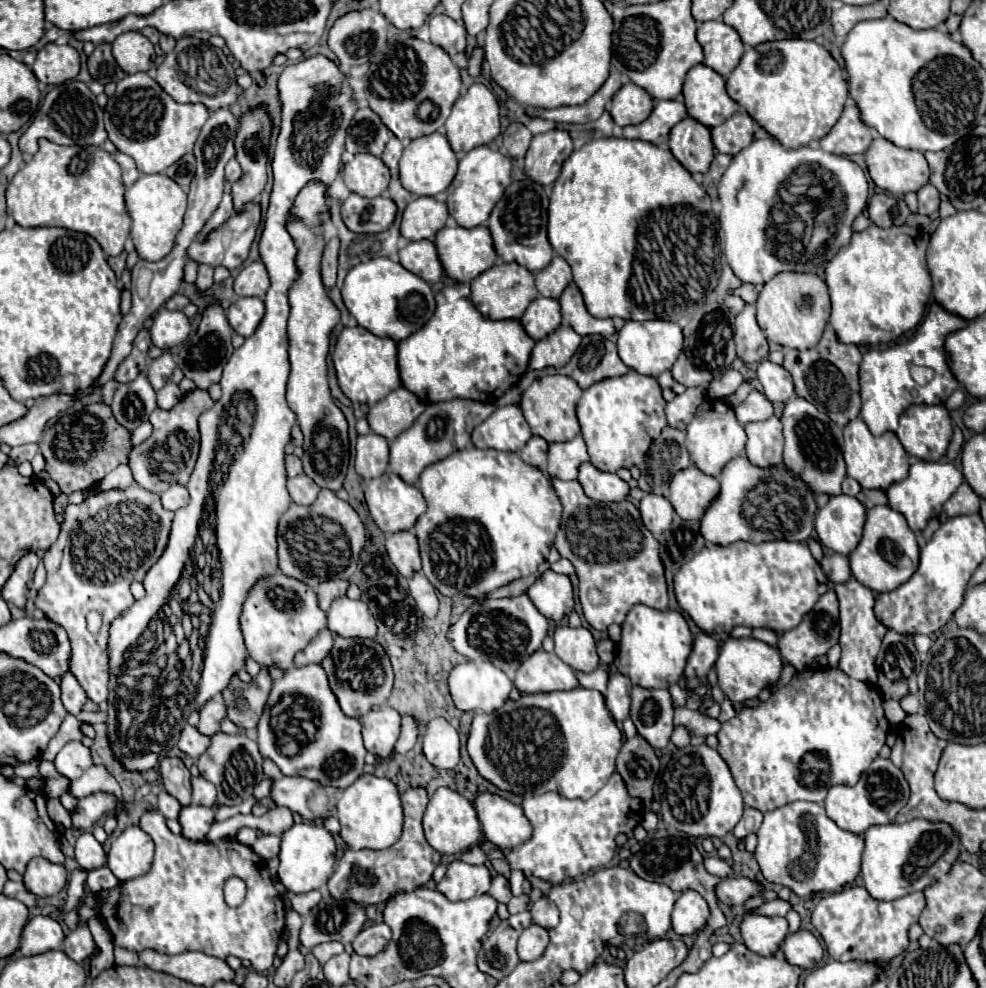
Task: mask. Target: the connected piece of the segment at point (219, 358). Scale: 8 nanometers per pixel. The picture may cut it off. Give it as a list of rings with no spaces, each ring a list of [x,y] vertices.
[[[201,320],[199,328],[195,334],[191,334],[181,350],[179,350],[179,368],[183,370],[185,378],[193,380],[197,388],[209,390],[209,386],[213,382],[221,380],[221,372],[223,366],[227,364],[227,360],[233,354],[233,346],[231,346],[231,332],[233,328],[229,326],[227,320]]]

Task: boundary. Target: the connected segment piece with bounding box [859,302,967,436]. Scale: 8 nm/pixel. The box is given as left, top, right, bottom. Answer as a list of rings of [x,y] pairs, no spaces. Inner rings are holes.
[[[933,302],[929,306],[931,310],[925,314],[923,322],[917,326],[915,334],[903,342],[903,344],[893,344],[889,348],[881,350],[867,350],[863,354],[859,378],[861,378],[861,418],[869,426],[873,436],[881,436],[887,430],[897,430],[897,420],[899,416],[911,405],[921,404],[945,404],[945,400],[951,396],[953,390],[959,388],[957,378],[953,376],[947,356],[945,356],[945,336],[961,330],[967,326],[965,318],[959,318],[957,314],[947,312],[943,306]],[[909,366],[929,366],[935,370],[935,378],[929,380],[925,386],[915,384],[915,380],[909,374]]]

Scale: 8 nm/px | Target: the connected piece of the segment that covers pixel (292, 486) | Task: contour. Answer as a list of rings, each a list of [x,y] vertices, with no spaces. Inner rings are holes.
[[[299,474],[299,476],[287,480],[287,490],[289,490],[291,500],[295,504],[309,506],[311,502],[315,502],[315,498],[317,498],[317,494],[319,494],[321,488],[307,474]]]

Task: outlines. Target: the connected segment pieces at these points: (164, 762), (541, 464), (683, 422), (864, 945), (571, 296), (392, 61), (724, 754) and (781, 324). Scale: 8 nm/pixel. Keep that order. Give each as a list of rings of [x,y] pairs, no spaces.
[[[165,756],[159,760],[159,772],[165,784],[165,790],[175,796],[181,806],[191,804],[191,774],[181,758]]]
[[[533,436],[527,442],[527,446],[519,452],[519,456],[523,458],[523,462],[527,462],[527,464],[539,468],[541,472],[545,472],[545,468],[547,468],[547,446],[549,444],[543,438]]]
[[[687,388],[683,394],[675,396],[667,404],[667,410],[665,410],[669,426],[677,428],[677,430],[685,430],[695,414],[695,410],[699,408],[699,404],[705,400],[705,396],[707,396],[705,388]]]
[[[847,886],[841,892],[821,898],[811,914],[811,922],[815,930],[821,934],[827,954],[833,960],[875,962],[881,968],[887,968],[895,956],[907,950],[909,946],[907,928],[919,920],[923,906],[925,906],[923,892],[911,892],[903,898],[881,902],[875,900],[863,886]]]
[[[575,284],[567,286],[567,290],[559,298],[559,304],[563,310],[563,320],[579,336],[601,334],[603,338],[611,338],[617,332],[617,328],[613,326],[613,320],[601,320],[601,318],[595,318],[587,312],[587,308],[583,304],[583,296]]]
[[[407,38],[389,46],[385,58],[369,76],[367,102],[399,140],[413,140],[437,132],[449,118],[451,106],[459,94],[461,74],[459,68],[451,62],[449,54],[431,42]]]
[[[825,666],[797,672],[791,682],[777,690],[767,702],[757,708],[743,708],[735,718],[723,722],[723,728],[717,734],[717,752],[727,762],[745,804],[769,812],[795,800],[823,802],[827,790],[837,784],[855,786],[859,776],[877,758],[887,732],[889,722],[883,714],[883,696],[877,686],[851,678],[839,668]]]
[[[781,272],[763,286],[757,298],[757,322],[765,332],[767,340],[777,342],[785,348],[807,350],[815,346],[829,322],[831,302],[825,280],[817,274]]]

